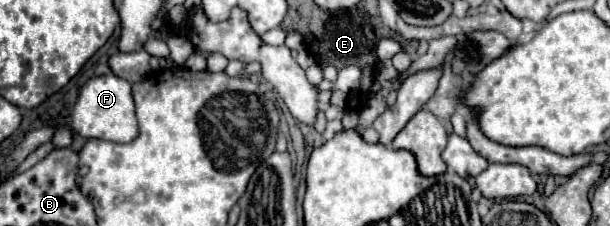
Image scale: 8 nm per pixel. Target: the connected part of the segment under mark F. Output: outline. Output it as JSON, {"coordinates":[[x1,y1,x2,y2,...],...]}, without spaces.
{"coordinates":[[100,75,88,79,78,93,76,105,72,109,72,127,84,139,106,139,114,143,128,143,138,135,138,121,134,115,132,87,126,79,116,75]]}

